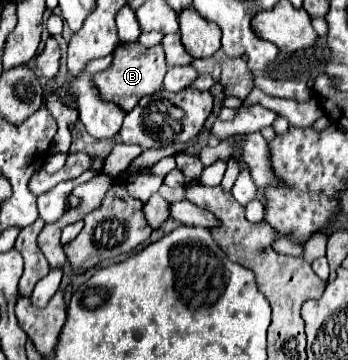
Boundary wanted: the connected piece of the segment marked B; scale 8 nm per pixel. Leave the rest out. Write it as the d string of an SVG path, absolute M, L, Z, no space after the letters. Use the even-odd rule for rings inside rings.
M124 43L124 45L118 45L114 51L112 69L96 75L96 83L98 83L100 95L104 95L108 101L114 101L128 113L138 105L142 97L158 93L162 89L162 79L166 71L168 71L168 63L164 59L164 51L160 49L160 45L146 49L140 43Z

